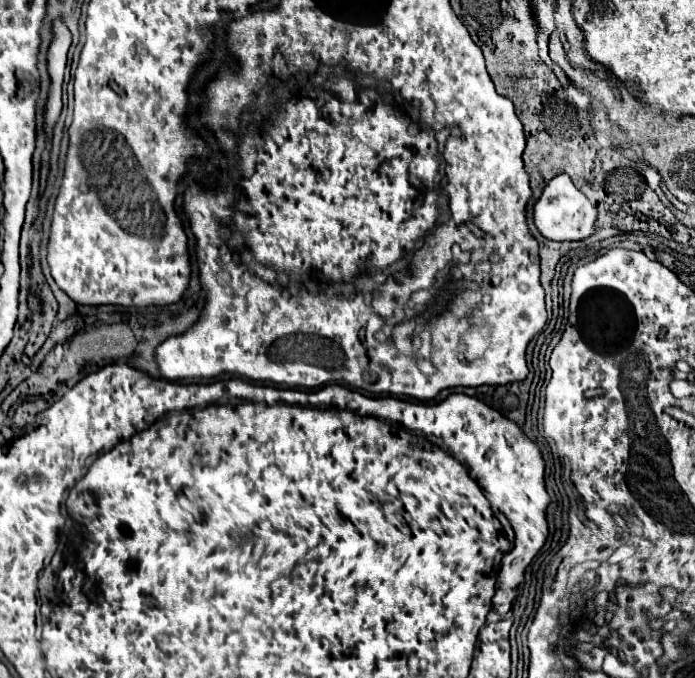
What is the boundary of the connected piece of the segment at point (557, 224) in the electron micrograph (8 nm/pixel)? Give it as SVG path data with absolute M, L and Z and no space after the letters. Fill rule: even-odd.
M558 175L544 187L542 197L534 205L534 225L538 231L552 241L582 241L594 233L598 209L582 195L568 175Z

